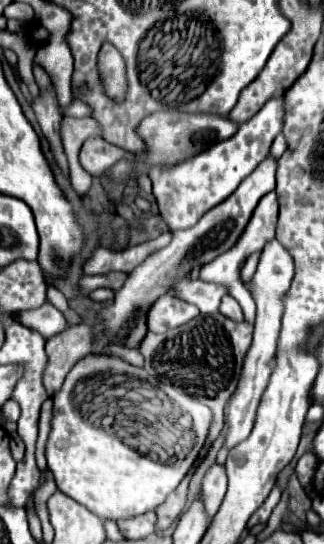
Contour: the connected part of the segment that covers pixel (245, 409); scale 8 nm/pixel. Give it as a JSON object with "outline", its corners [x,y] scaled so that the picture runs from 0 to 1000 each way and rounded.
{"outline":[[[827,443],[821,454],[809,458],[796,494],[790,494],[790,502],[784,502],[784,509],[772,517],[772,528],[765,528],[772,539],[784,542],[784,553],[790,553],[784,627],[778,627],[778,638],[772,638],[772,645],[759,653],[759,664],[753,664],[753,682],[747,682],[747,693],[741,693],[741,708],[735,708],[728,722],[716,726],[716,733],[710,733],[704,800],[698,800],[698,814],[691,814],[691,822],[704,822],[704,825],[716,825],[741,811],[753,811],[778,792],[790,752],[802,744],[809,722],[815,722],[815,715],[827,708],[827,697],[833,697],[833,686],[840,686],[833,664],[840,664],[840,656],[852,649],[852,623],[858,623],[858,612],[864,612],[864,586],[870,586],[870,575],[877,575],[870,553],[877,553],[877,542],[883,542],[883,535],[895,528],[901,509],[907,509],[907,476],[901,476],[901,469],[858,443]]]}

